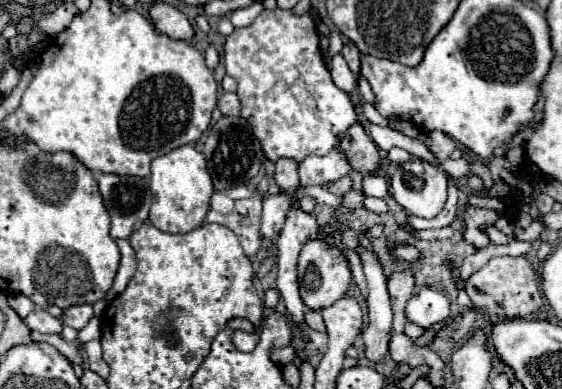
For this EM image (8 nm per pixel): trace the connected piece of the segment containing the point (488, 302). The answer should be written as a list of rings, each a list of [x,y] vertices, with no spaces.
[[[490,258],[486,266],[476,270],[466,280],[466,294],[480,314],[492,318],[526,318],[540,312],[542,292],[538,288],[538,274],[526,258]]]

